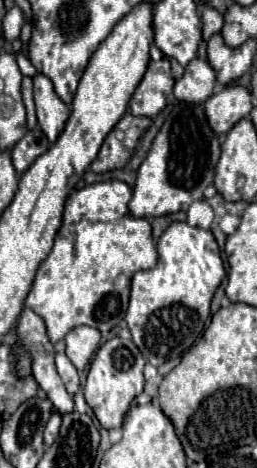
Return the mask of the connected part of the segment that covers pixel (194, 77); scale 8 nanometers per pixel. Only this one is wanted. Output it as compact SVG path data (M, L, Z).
M195 57L185 67L185 75L175 83L175 97L185 99L185 103L203 103L213 93L215 81L213 67Z

